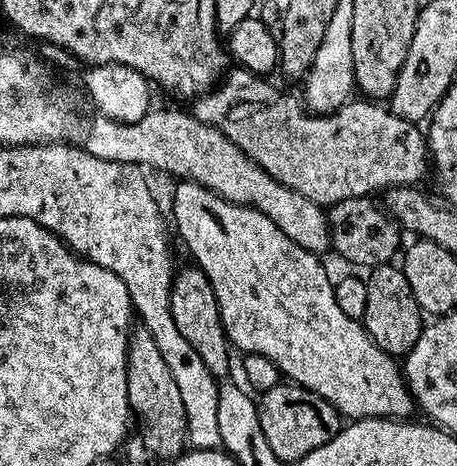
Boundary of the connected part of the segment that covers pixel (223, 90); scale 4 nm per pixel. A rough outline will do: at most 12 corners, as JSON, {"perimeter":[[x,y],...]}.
{"perimeter":[[233,68],[192,103],[323,208],[416,187],[418,123],[376,101],[314,114]]}

